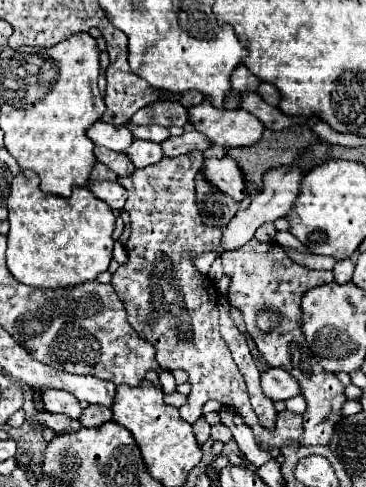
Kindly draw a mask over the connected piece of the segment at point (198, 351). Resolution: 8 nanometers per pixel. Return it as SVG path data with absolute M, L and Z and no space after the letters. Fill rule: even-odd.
M199 151L163 157L159 163L119 179L129 193L125 211L131 217L131 235L125 243L127 263L113 273L111 285L127 309L131 327L155 347L159 367L187 371L191 393L187 403L179 409L187 423L192 425L202 415L204 399L217 399L241 415L245 425L255 433L261 451L281 449L289 441L299 443L303 417L285 409L277 413L273 429L265 429L257 421L243 375L219 333L217 289L213 281L195 267L195 257L217 249L217 245L221 245L221 233L225 233L221 227L205 225L195 205L193 181L201 169L201 159L203 155Z

